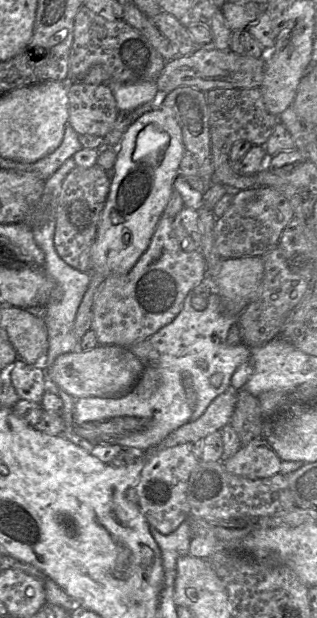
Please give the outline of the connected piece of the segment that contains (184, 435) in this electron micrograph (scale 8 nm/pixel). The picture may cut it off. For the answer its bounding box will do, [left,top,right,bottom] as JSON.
[157,388,238,448]

